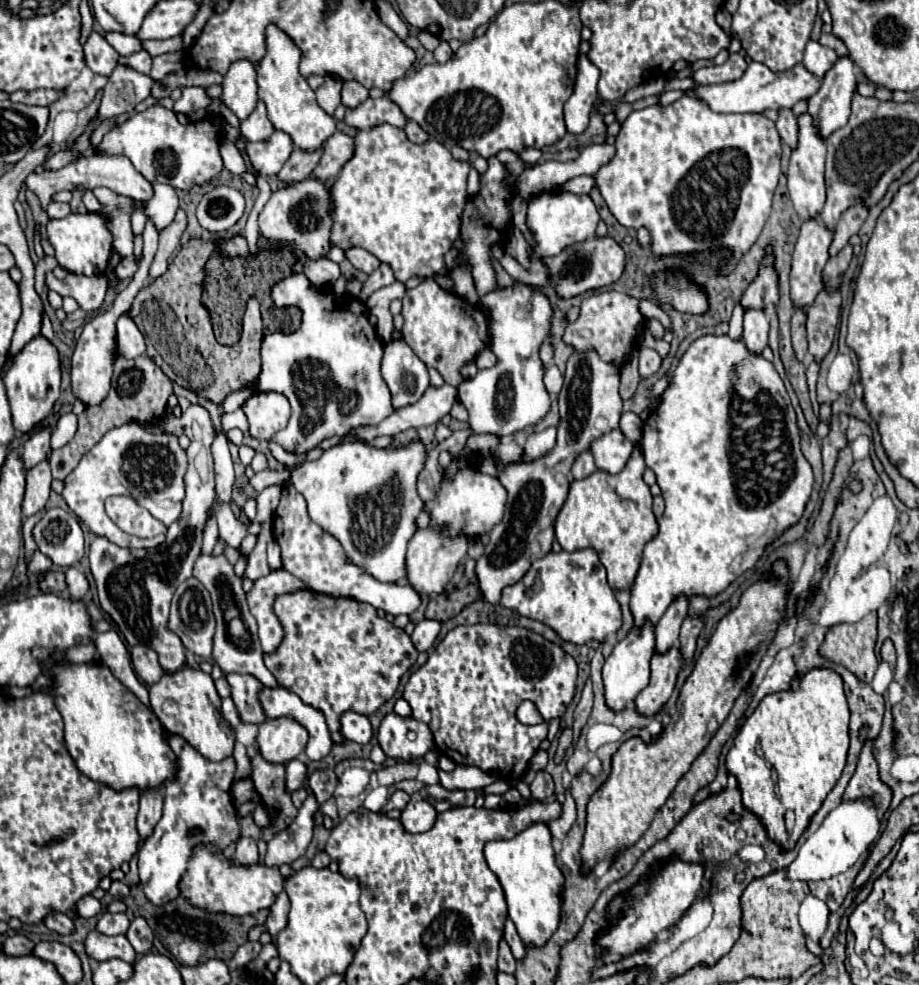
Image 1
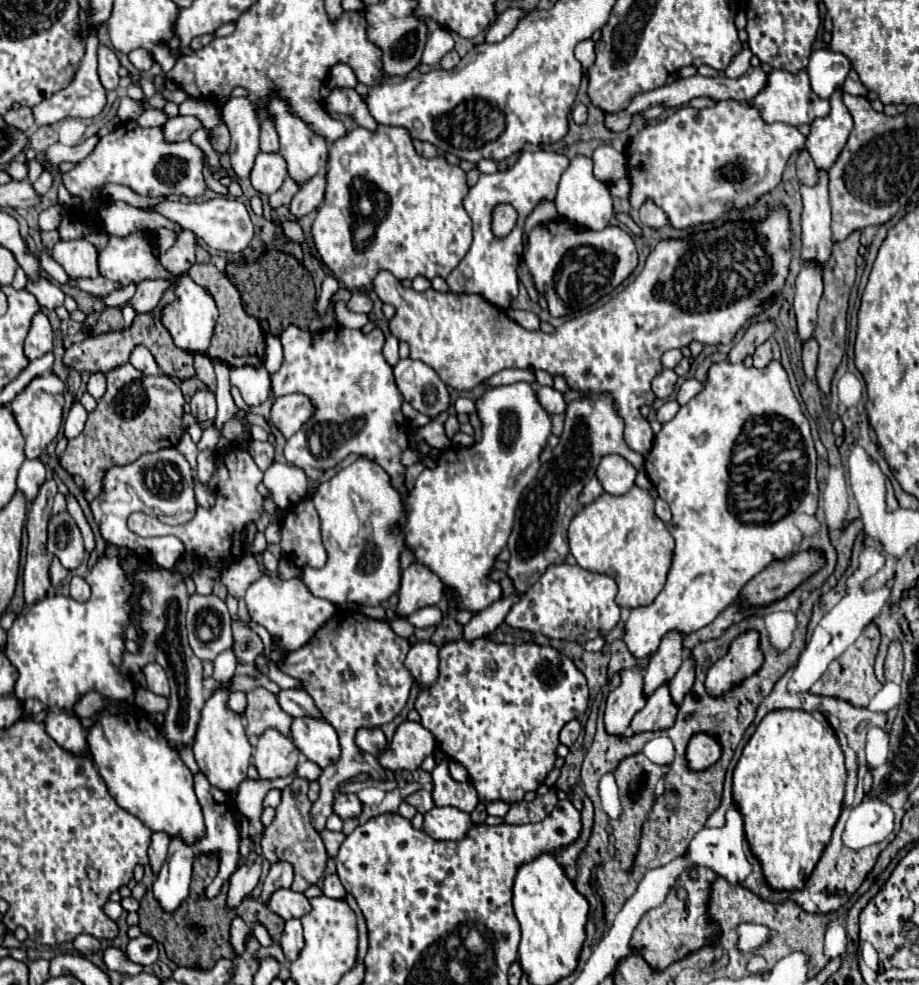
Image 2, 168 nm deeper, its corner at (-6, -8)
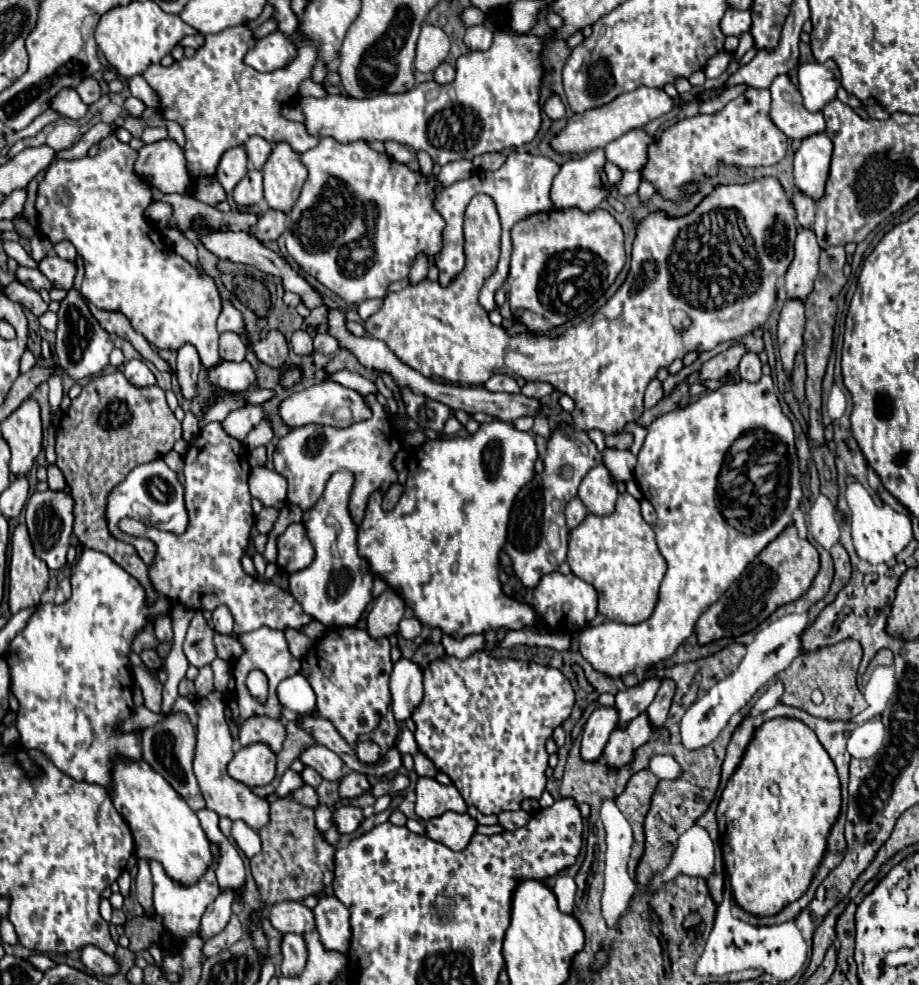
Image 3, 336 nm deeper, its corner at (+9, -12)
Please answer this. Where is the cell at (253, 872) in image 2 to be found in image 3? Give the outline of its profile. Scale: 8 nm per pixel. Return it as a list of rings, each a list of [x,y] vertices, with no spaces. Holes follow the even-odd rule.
[[[222,890],[220,896],[208,906],[208,912],[204,912],[200,932],[198,932],[202,940],[210,940],[212,936],[220,934],[226,928],[232,916],[232,902],[234,902],[234,892]]]

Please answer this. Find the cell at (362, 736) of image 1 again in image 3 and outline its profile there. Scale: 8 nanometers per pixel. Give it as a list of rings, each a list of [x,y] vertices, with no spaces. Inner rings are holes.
[[[370,740],[358,742],[358,744],[356,744],[356,754],[358,754],[360,762],[374,764],[374,762],[378,762],[378,758],[380,758],[380,746],[378,746],[376,742],[370,742]]]

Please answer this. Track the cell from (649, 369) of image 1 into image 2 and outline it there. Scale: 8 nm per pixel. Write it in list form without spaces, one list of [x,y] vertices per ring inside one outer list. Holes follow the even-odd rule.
[[[663,368],[663,372],[653,378],[651,388],[653,388],[657,398],[669,398],[673,388],[675,388],[675,382],[677,382],[677,374],[669,368]]]

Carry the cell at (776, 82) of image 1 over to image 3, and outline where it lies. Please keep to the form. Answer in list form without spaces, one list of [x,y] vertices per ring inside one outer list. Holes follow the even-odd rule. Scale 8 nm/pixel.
[[[786,74],[776,76],[770,86],[772,92],[772,122],[792,140],[802,140],[812,134],[826,130],[822,112],[810,114],[804,104],[798,88],[790,82]]]

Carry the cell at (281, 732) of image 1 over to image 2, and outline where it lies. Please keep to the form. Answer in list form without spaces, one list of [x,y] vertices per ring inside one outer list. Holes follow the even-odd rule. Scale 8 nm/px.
[[[267,730],[259,736],[259,744],[253,750],[255,766],[261,778],[279,778],[289,776],[297,768],[301,750],[289,736],[283,736],[275,730]]]

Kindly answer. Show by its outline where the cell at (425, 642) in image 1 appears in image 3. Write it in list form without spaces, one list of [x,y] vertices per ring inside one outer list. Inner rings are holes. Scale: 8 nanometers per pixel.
[[[400,658],[390,676],[392,712],[398,724],[404,724],[422,702],[422,670],[412,660]]]

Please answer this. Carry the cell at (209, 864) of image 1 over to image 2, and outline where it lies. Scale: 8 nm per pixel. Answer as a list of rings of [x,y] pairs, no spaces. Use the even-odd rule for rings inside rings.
[[[285,888],[275,890],[271,894],[267,906],[269,906],[271,912],[279,914],[283,920],[301,918],[303,914],[307,914],[307,908],[311,908],[309,902],[307,902],[307,898],[303,894],[293,892],[293,890],[285,890]]]

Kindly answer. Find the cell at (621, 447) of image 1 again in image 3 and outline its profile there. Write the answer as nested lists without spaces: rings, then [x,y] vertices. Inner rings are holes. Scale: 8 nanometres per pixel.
[[[602,464],[594,466],[584,476],[580,490],[578,490],[578,498],[588,508],[590,514],[608,516],[614,512],[618,490],[616,490],[616,482],[612,480],[612,476]]]

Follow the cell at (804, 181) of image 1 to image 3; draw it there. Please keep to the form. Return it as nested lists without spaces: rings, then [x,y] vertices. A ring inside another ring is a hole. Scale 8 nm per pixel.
[[[798,230],[796,236],[796,256],[786,272],[784,288],[788,300],[806,300],[814,288],[818,276],[818,256],[820,248],[812,230]]]

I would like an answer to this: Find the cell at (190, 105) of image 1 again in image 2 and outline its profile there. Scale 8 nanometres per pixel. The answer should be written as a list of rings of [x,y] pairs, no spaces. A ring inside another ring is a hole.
[[[175,116],[167,120],[165,136],[167,140],[187,140],[199,128],[201,128],[201,122],[197,116]]]

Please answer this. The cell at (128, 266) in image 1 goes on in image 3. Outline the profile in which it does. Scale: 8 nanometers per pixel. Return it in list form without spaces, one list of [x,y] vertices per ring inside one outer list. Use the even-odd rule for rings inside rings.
[[[18,266],[16,270],[16,280],[22,282],[24,286],[32,288],[32,290],[52,290],[52,284],[48,284],[48,278],[42,276],[42,272],[38,268],[24,268],[24,266]]]

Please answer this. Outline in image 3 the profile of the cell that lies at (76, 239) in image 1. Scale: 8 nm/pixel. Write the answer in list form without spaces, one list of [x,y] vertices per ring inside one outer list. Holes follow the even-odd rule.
[[[50,254],[40,262],[38,268],[52,282],[54,288],[62,288],[62,290],[72,288],[74,276],[76,276],[76,266],[68,264],[68,260],[60,260],[56,254]]]

